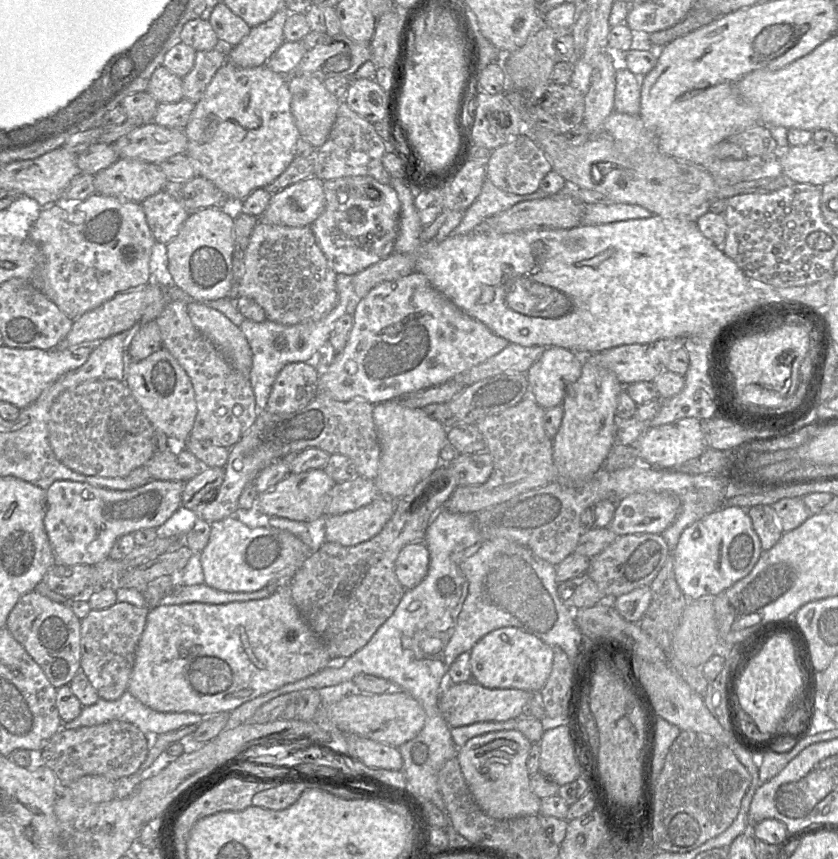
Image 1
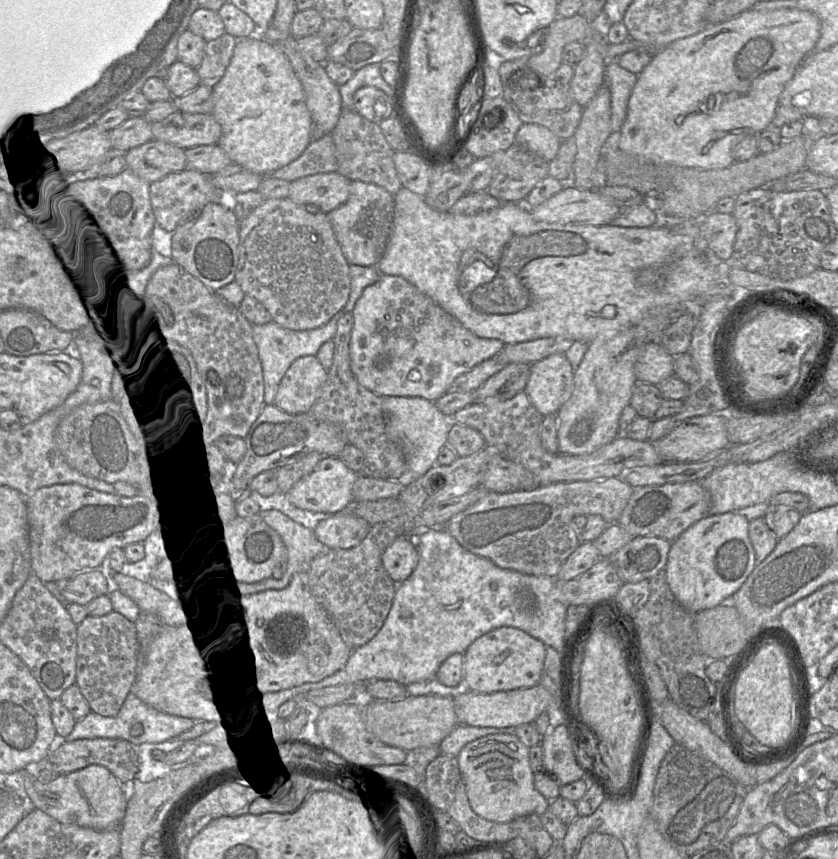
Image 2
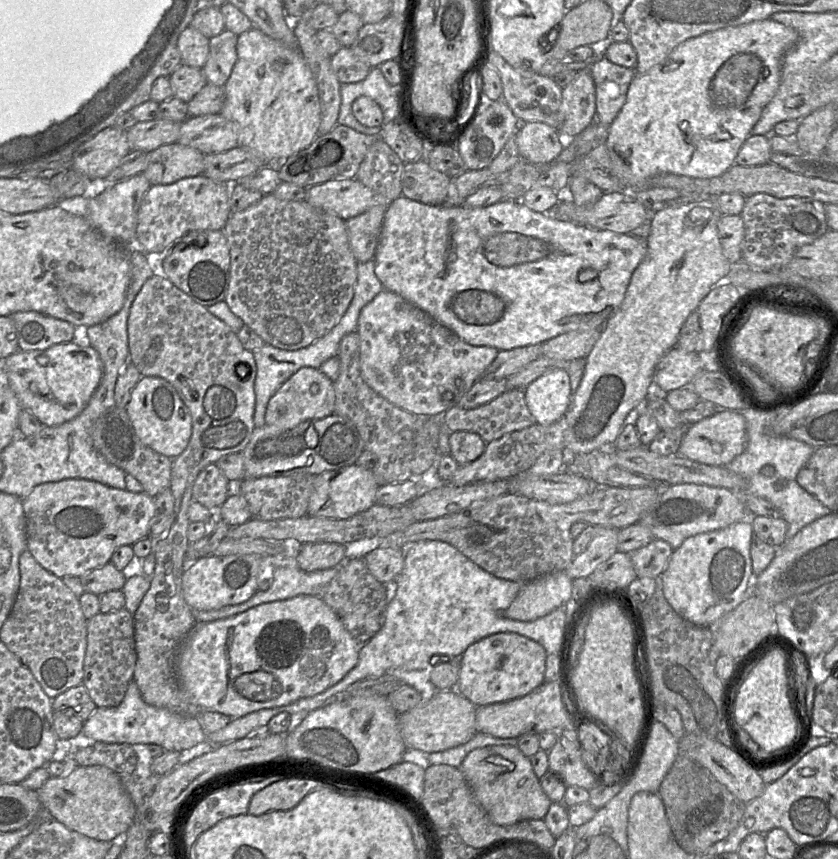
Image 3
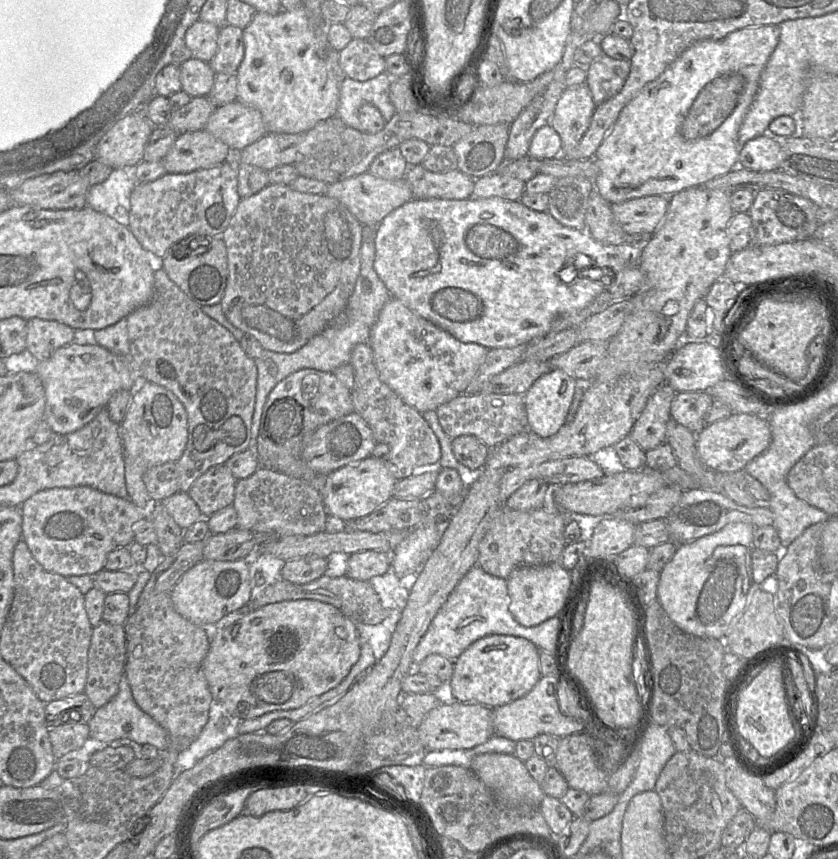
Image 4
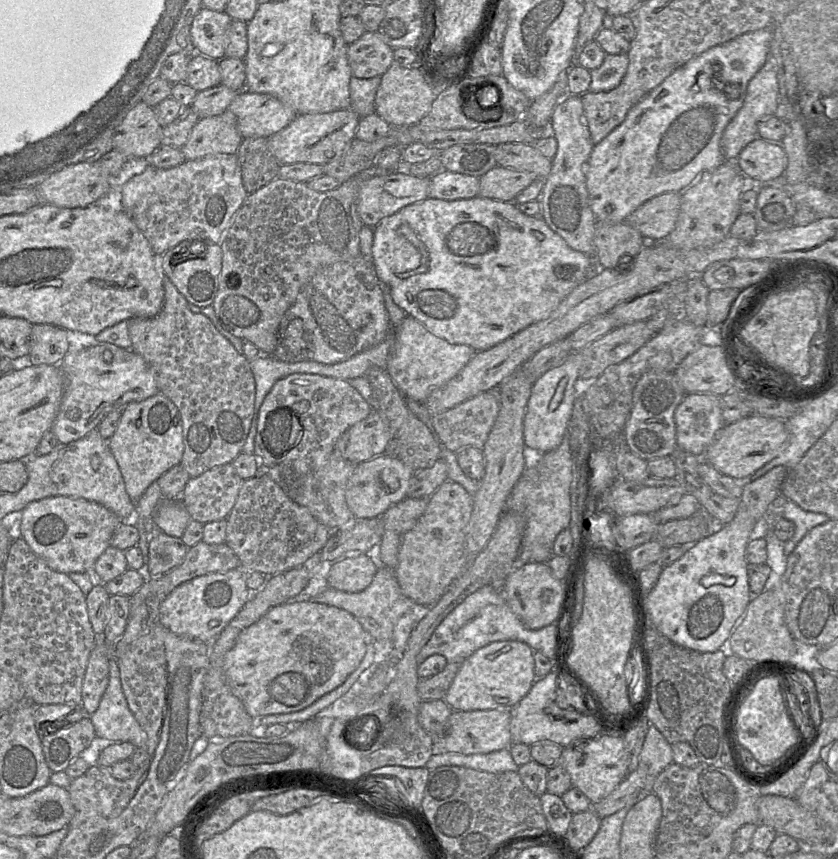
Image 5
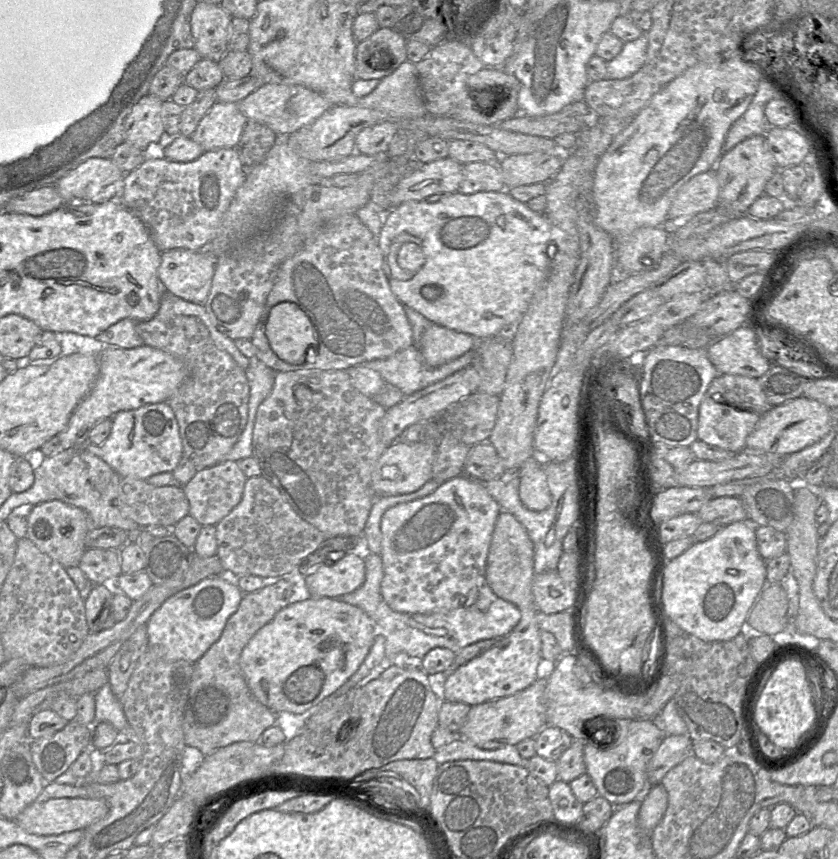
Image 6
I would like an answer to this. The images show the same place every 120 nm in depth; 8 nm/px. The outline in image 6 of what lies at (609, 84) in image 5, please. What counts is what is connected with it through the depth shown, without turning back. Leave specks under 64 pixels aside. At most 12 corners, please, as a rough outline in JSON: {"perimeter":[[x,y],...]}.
{"perimeter":[[647,37],[624,43],[606,62],[606,78],[624,79],[646,58]]}

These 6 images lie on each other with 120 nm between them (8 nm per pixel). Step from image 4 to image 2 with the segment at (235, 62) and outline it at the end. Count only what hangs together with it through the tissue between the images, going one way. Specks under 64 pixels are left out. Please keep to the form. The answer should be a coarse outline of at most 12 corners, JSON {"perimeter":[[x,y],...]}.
{"perimeter":[[225,33],[206,42],[196,70],[213,89],[230,63],[238,39]]}

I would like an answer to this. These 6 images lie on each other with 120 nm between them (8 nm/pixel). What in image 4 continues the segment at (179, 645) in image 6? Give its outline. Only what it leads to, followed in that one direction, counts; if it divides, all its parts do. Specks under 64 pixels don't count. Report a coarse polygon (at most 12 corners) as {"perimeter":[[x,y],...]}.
{"perimeter":[[245,559],[201,560],[170,592],[200,626],[248,603]]}

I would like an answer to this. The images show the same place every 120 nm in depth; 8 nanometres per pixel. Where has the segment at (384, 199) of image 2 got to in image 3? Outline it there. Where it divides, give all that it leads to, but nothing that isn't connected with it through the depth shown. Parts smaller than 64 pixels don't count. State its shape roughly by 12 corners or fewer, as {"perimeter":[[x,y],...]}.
{"perimeter":[[387,207],[346,220],[357,262],[375,258]]}

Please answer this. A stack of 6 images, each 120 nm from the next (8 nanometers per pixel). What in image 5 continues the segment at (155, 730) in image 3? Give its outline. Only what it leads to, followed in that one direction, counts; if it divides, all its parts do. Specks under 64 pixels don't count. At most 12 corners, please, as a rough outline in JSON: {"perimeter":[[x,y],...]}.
{"perimeter":[[116,650],[91,714],[96,736],[145,747],[147,733],[125,698]]}

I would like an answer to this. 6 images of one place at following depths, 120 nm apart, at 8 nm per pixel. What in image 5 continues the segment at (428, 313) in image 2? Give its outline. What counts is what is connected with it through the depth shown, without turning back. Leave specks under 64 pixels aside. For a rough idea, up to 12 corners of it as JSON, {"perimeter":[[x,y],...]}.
{"perimeter":[[411,315],[393,328],[385,370],[424,403],[476,353]]}

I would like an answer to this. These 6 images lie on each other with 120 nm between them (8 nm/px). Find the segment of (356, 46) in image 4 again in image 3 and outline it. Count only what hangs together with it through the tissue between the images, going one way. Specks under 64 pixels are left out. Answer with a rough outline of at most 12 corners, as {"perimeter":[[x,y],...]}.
{"perimeter":[[342,46],[330,58],[340,83],[366,78],[371,67],[351,47]]}

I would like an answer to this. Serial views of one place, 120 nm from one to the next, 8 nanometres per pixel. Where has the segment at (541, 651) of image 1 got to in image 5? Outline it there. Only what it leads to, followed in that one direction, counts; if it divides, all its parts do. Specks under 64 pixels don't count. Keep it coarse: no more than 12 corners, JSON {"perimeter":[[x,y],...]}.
{"perimeter":[[491,642],[468,656],[445,701],[512,709],[536,680],[534,651]]}

